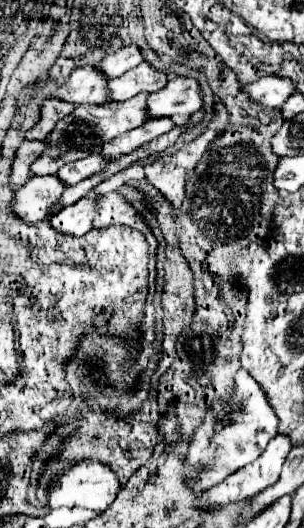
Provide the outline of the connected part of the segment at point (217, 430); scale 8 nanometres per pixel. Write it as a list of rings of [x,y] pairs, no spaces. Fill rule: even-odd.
[[[241,370],[235,376],[233,400],[227,406],[225,402],[215,400],[205,416],[203,426],[195,432],[195,438],[189,444],[185,458],[187,464],[193,468],[189,474],[193,490],[195,492],[209,490],[211,486],[225,480],[225,476],[253,462],[259,456],[259,452],[263,452],[263,448],[269,444],[269,440],[277,436],[277,428],[279,428],[279,418],[275,416],[271,404],[267,404],[267,392],[263,392],[263,388],[259,388],[259,384],[251,380],[249,372]],[[223,412],[229,412],[229,416],[223,416]],[[219,422],[225,424],[221,426]]]

